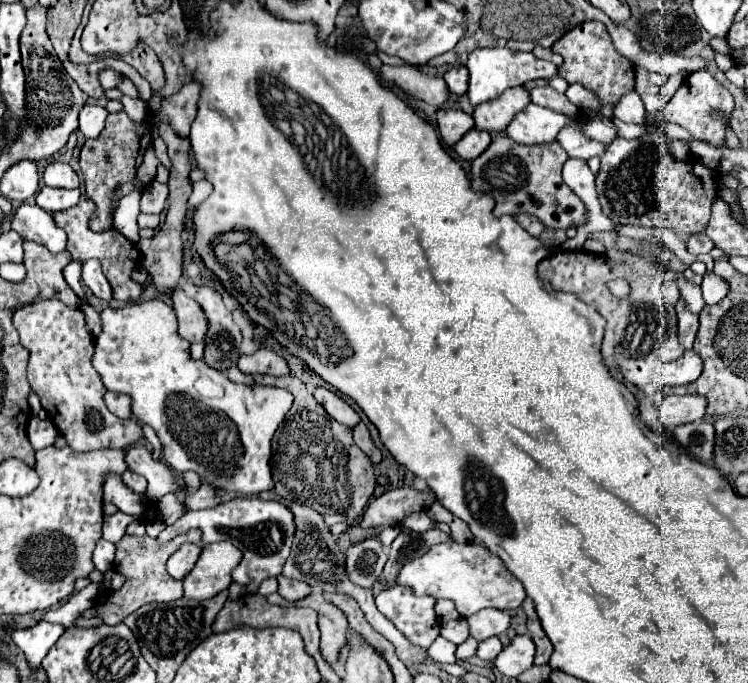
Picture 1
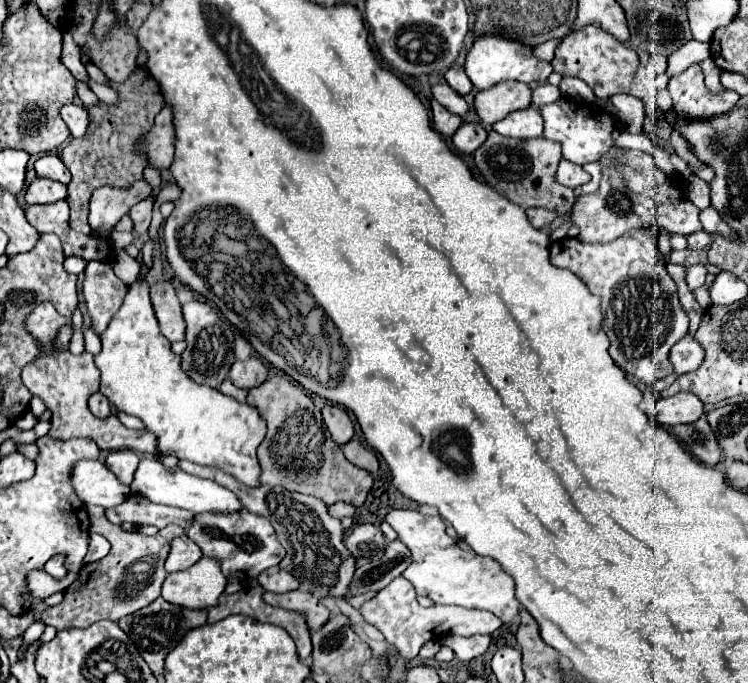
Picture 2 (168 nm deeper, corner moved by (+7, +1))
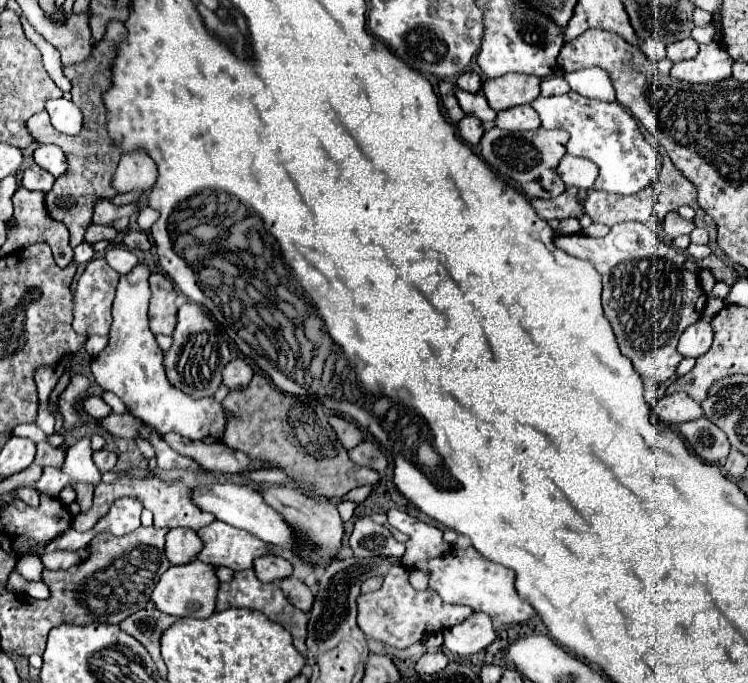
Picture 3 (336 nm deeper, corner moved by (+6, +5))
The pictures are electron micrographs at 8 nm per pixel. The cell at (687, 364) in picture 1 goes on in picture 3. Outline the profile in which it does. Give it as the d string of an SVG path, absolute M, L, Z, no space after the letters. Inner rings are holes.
M703 315L699 321L695 321L693 325L689 325L683 331L679 345L677 345L677 351L683 357L701 357L711 347L711 341L713 341L711 317Z

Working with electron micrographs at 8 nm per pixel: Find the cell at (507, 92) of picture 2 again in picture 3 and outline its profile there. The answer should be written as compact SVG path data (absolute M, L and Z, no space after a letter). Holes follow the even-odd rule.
M509 73L499 79L487 79L483 83L483 95L487 97L491 109L505 111L515 105L531 103L539 97L541 79L535 75Z

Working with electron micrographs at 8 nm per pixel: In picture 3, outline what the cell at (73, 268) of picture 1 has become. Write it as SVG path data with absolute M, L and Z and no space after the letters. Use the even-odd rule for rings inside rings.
M81 243L79 247L75 247L75 255L73 255L73 263L87 263L95 257L95 251L91 249L89 243Z

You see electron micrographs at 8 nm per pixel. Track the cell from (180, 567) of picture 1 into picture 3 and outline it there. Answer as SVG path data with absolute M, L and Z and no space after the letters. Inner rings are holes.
M187 527L169 529L169 533L167 533L167 559L173 565L193 561L199 551L201 551L201 539L193 529L187 529Z

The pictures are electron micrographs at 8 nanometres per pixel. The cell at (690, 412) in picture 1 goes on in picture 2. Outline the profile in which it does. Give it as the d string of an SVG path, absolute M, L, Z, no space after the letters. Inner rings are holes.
M676 393L674 397L656 401L656 421L662 427L692 423L702 415L702 401L692 393Z

